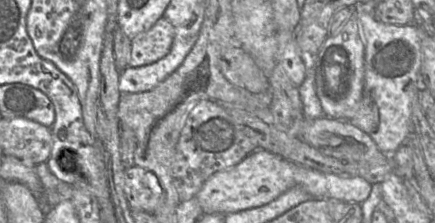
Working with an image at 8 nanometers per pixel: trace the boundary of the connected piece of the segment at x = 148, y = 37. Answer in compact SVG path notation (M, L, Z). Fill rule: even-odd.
M165 16L160 18L148 31L132 39L128 66L145 66L162 59L169 53L174 37L173 25Z

